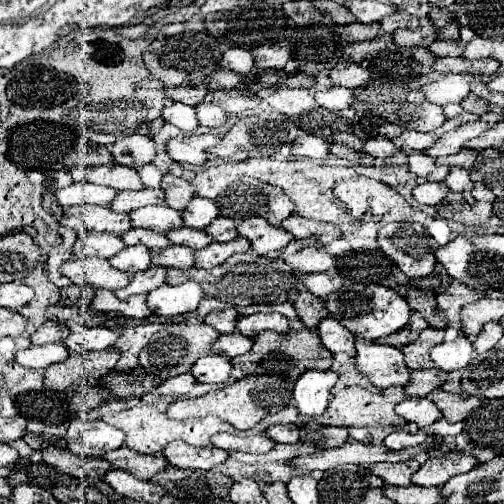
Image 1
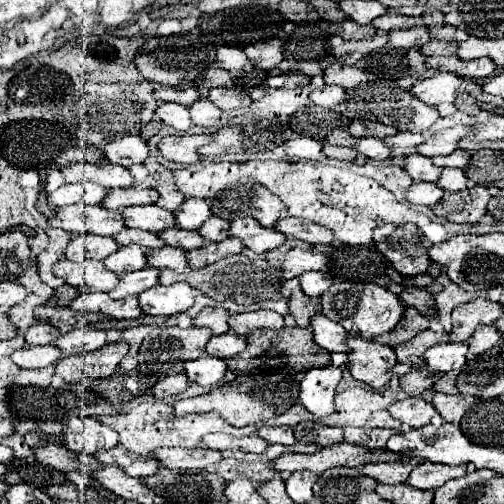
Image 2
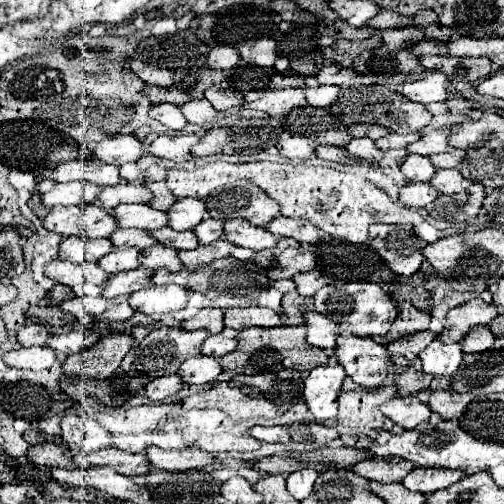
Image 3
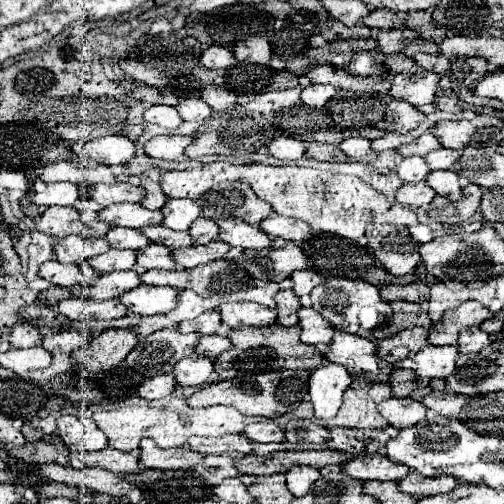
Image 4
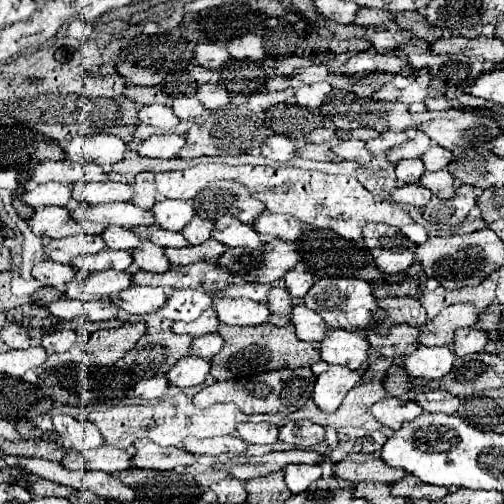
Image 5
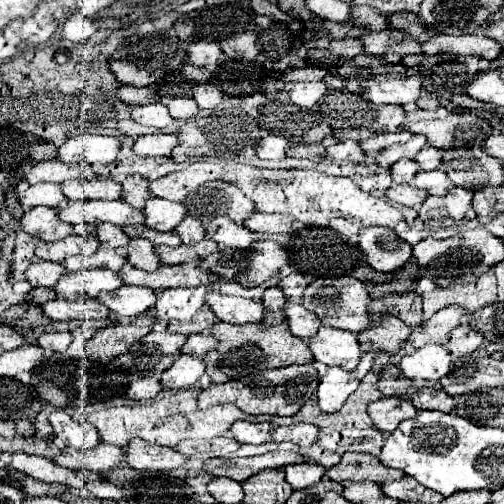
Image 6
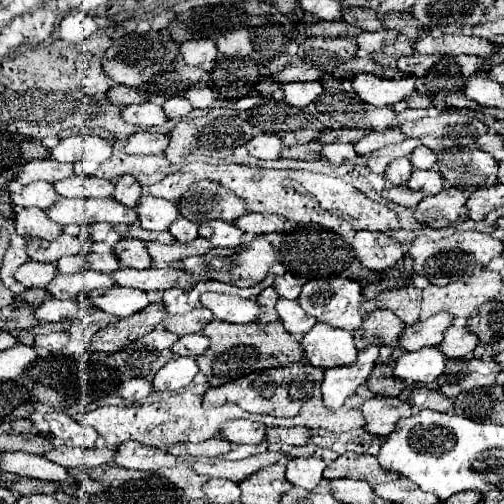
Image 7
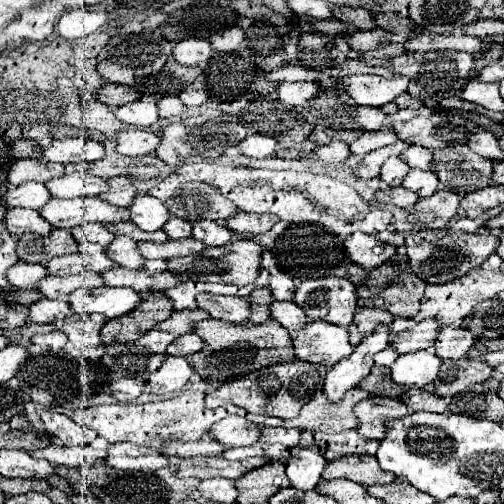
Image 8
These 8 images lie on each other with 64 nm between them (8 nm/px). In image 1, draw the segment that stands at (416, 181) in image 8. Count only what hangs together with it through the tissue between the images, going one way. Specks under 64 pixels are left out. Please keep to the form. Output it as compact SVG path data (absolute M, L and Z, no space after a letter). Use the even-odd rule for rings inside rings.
M450 168L448 176L444 178L444 184L452 190L452 192L464 192L464 190L472 190L472 180L470 180L470 174L466 168Z

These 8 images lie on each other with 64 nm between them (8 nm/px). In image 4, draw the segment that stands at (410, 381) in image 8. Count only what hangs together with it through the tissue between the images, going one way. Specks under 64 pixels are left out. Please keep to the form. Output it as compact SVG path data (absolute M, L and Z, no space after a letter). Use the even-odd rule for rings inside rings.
M424 346L412 360L410 368L420 378L446 378L454 372L454 360L458 356L456 346Z

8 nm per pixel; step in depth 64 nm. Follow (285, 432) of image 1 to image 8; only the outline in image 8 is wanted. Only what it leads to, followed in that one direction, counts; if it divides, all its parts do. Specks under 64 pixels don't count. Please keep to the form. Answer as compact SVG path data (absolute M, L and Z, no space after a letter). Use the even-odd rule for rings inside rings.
M230 416L230 418L216 422L210 428L210 436L226 448L234 448L234 446L250 446L258 442L260 430L254 422L242 416Z

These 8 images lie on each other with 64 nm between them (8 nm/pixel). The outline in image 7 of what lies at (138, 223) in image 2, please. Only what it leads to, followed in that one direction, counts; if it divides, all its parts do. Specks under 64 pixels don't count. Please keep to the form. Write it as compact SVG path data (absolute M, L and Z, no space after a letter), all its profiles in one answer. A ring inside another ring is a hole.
M60 198L58 204L46 210L46 214L60 226L64 224L88 226L92 222L134 224L138 220L132 208L126 208L124 204L118 204L112 198L80 198L80 200Z

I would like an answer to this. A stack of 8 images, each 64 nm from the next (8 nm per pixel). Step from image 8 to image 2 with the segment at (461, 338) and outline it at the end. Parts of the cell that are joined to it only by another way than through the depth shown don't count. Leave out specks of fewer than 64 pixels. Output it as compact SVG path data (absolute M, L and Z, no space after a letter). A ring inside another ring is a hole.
M480 326L468 338L468 348L470 348L470 352L482 352L482 350L488 350L488 348L496 346L498 340L500 340L500 334L494 326Z

